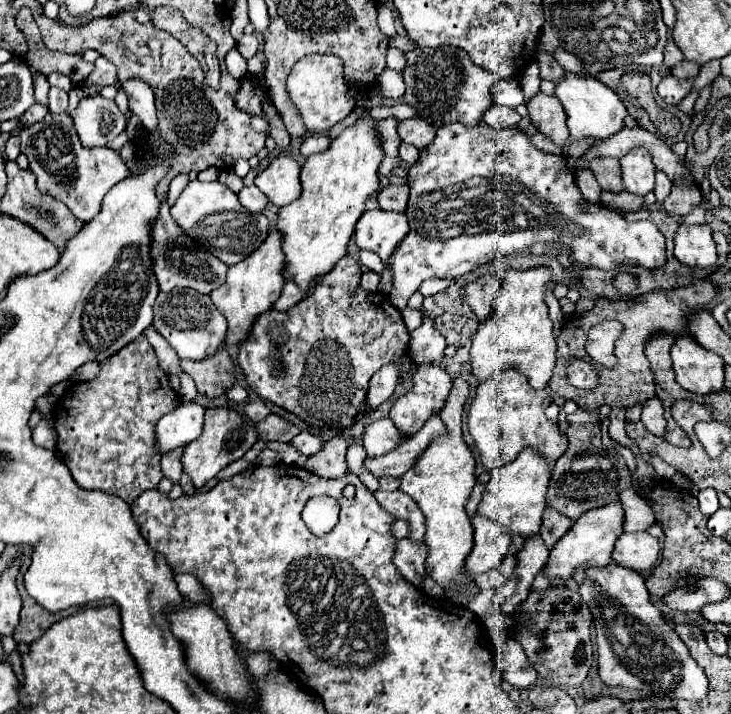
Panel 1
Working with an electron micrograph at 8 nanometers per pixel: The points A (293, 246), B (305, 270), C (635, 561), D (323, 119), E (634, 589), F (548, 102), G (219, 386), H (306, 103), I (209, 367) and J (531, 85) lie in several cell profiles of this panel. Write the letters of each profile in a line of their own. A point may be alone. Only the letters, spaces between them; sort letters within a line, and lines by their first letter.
A B
C
D H
E
F
G I
J

